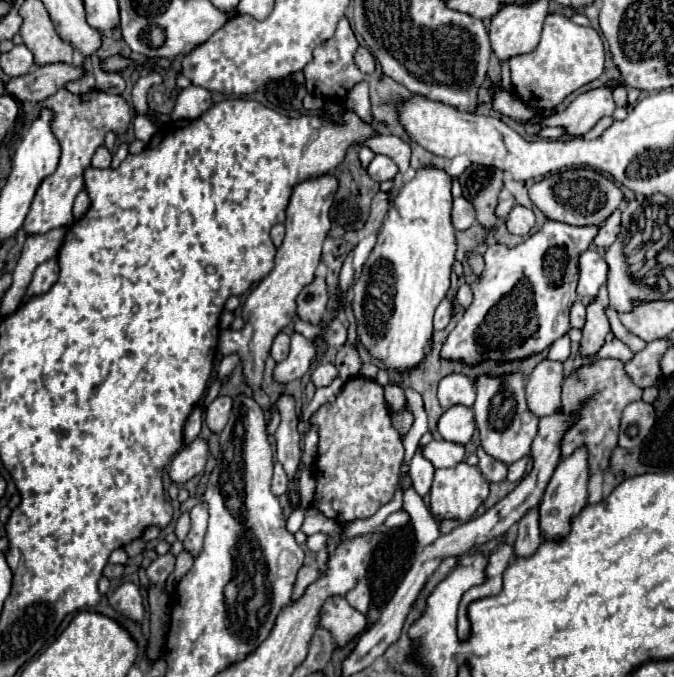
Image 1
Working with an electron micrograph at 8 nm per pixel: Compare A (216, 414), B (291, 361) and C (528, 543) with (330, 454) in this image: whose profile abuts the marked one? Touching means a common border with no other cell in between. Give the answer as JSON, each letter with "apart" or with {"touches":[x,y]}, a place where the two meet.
{"A":"apart","B":"apart","C":"apart"}

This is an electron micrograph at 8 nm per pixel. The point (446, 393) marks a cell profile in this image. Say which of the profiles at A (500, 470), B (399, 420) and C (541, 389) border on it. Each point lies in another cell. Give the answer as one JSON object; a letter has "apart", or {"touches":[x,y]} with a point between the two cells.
{"A":"apart","B":"apart","C":"apart"}

